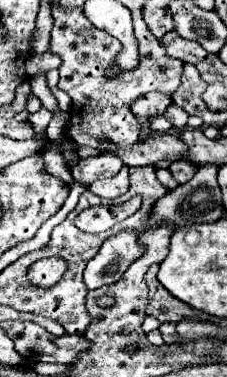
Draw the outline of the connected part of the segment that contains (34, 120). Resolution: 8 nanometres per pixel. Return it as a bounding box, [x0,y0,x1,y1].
[29,107,51,135]

